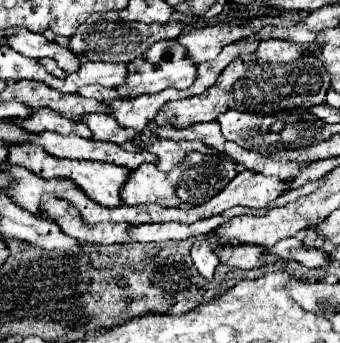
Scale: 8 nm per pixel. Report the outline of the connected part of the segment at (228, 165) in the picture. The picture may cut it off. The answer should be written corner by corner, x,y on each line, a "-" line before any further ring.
192,152
180,164
176,164
170,172
160,172
154,164
140,164
136,170
132,170
132,176
128,176
128,184
124,184
120,198
126,206
160,204
166,208
188,210
198,204
204,204
204,200
210,200
236,174
238,174
236,164
230,158
218,158
218,156

